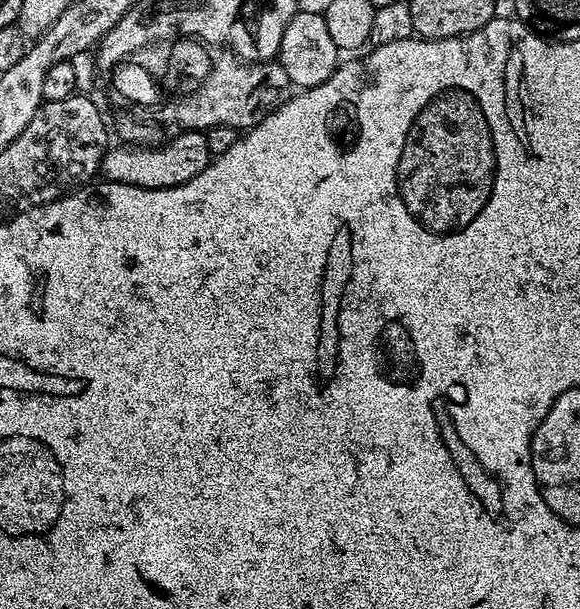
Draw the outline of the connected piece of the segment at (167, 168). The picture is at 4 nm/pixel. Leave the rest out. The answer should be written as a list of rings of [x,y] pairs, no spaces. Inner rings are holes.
[[[180,130],[177,133],[173,140],[168,140],[165,144],[158,145],[157,148],[144,148],[148,146],[137,146],[132,142],[113,143],[105,152],[104,161],[100,164],[103,179],[139,188],[173,188],[174,186],[182,186],[182,182],[190,182],[190,178],[194,178],[198,174],[202,174],[202,170],[206,170],[206,166],[212,163],[214,157],[208,145],[207,135],[203,131]]]

